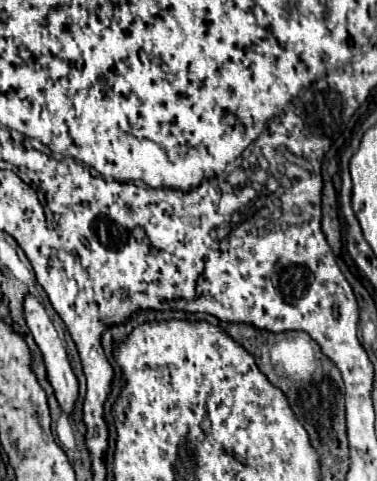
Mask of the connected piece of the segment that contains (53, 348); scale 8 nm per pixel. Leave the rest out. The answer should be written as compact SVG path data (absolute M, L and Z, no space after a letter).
M27 295L27 297L25 297L23 307L25 307L27 327L31 329L31 335L33 335L35 343L39 345L39 349L41 349L41 353L43 353L45 367L47 367L47 377L49 377L49 381L51 381L51 385L53 385L55 397L57 397L57 401L59 401L63 413L65 413L67 417L71 417L71 415L73 415L73 405L75 405L77 395L79 395L79 383L77 383L75 373L71 371L67 353L65 353L65 345L63 345L63 341L59 339L59 335L57 335L57 331L55 331L55 327L53 327L53 321L51 321L49 315L45 313L43 305L41 305L33 295Z

